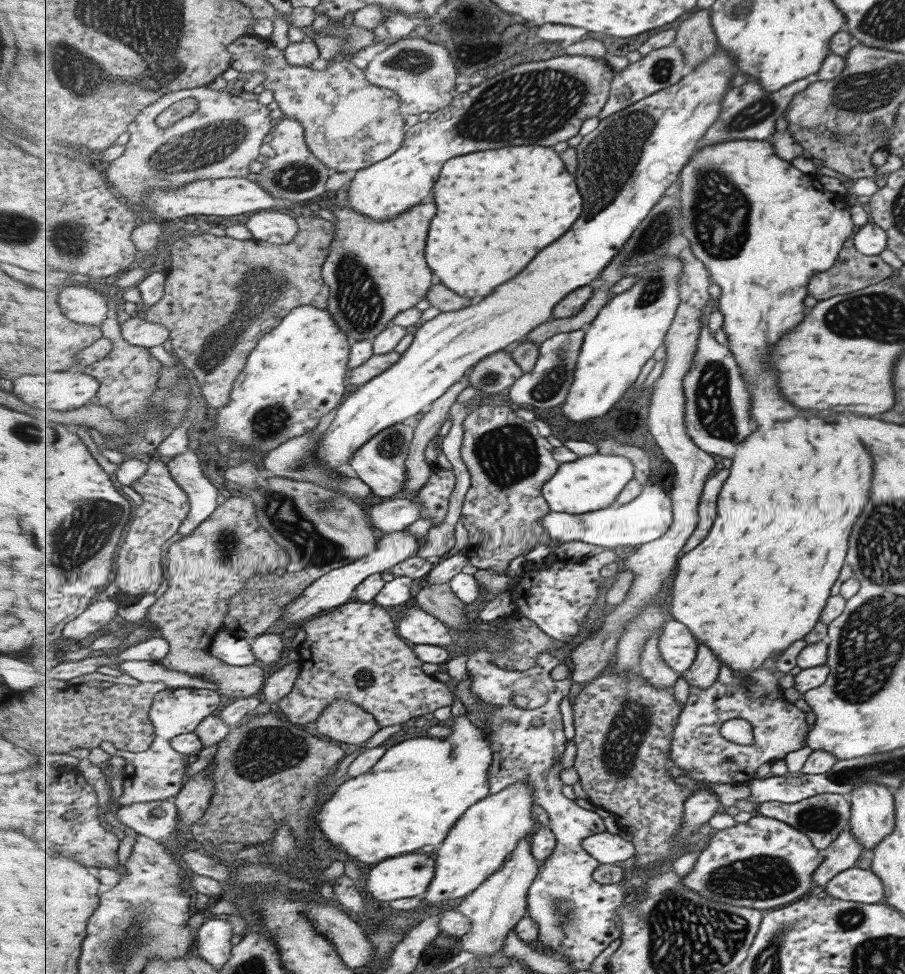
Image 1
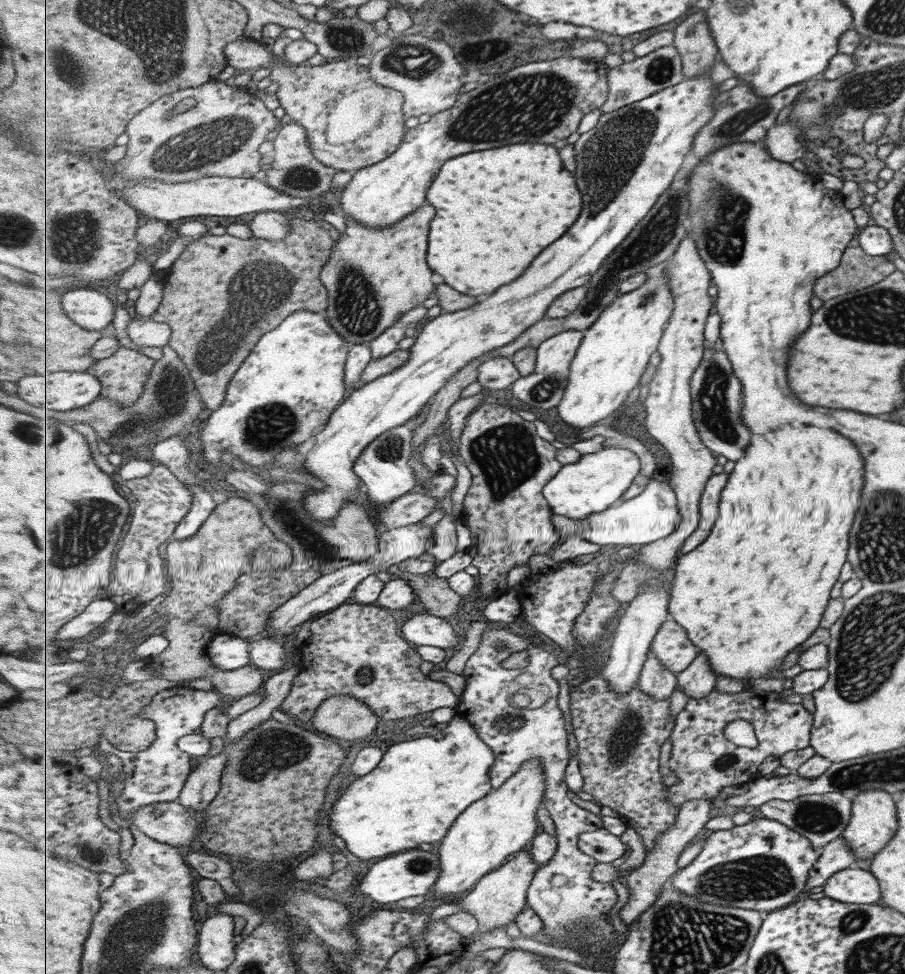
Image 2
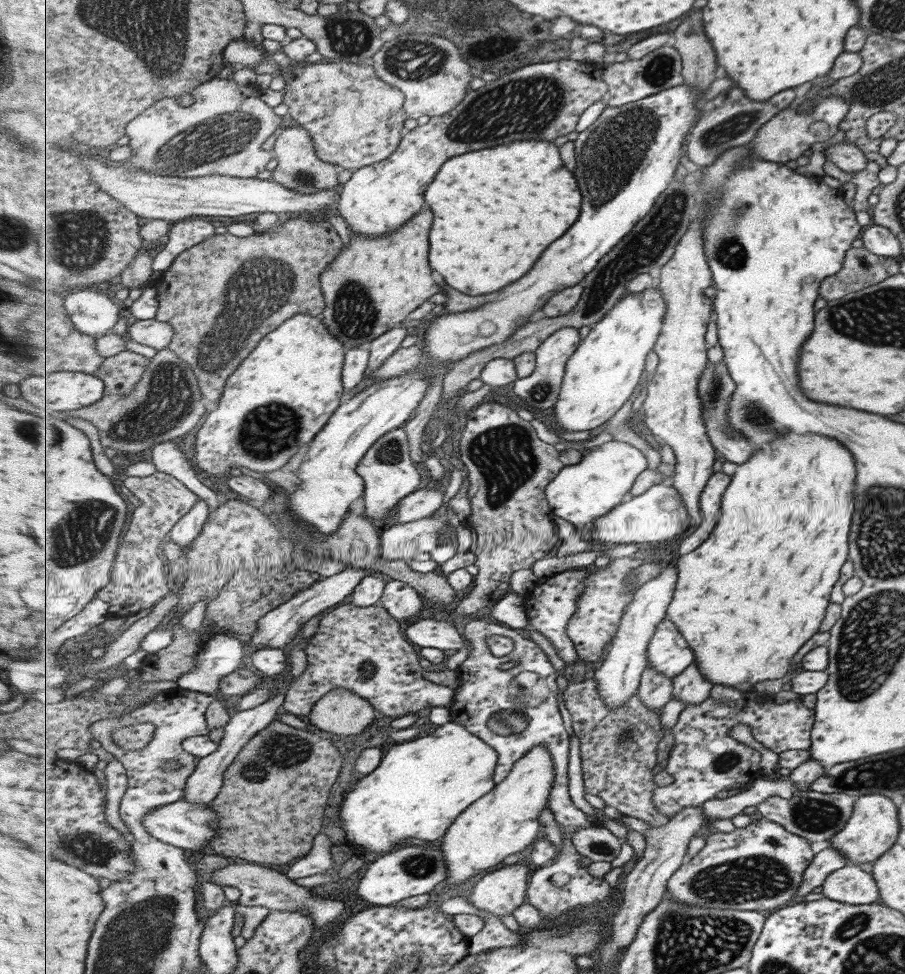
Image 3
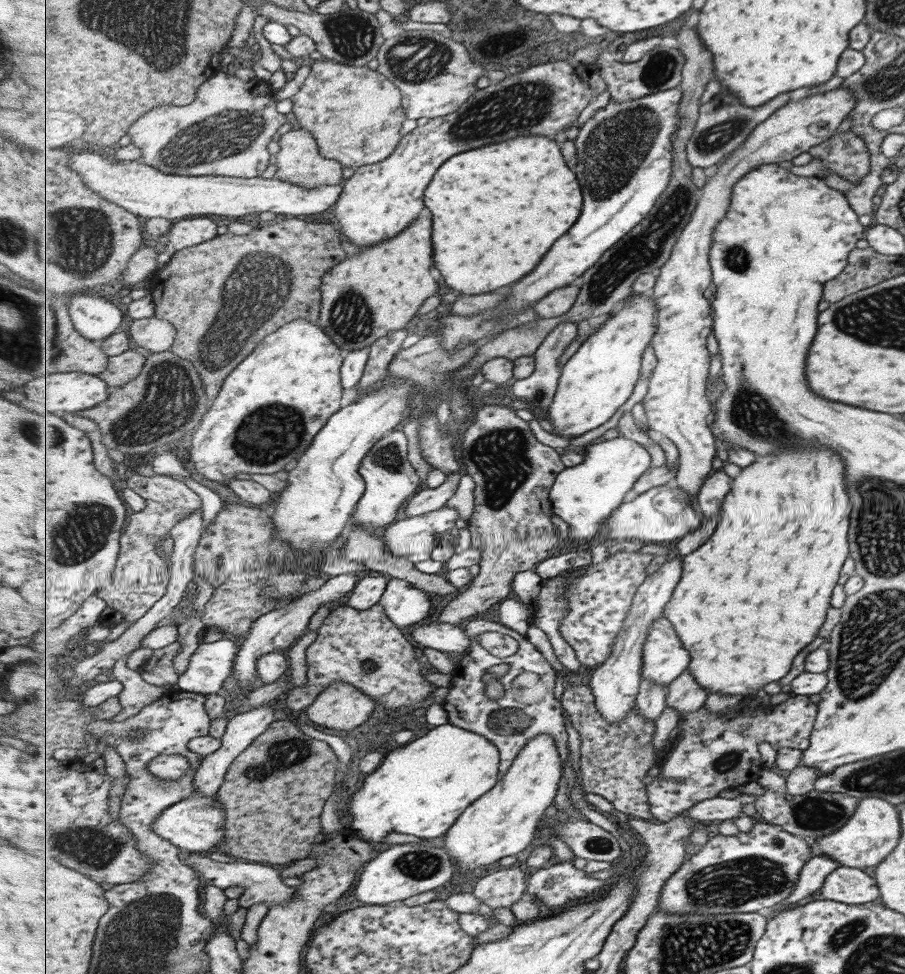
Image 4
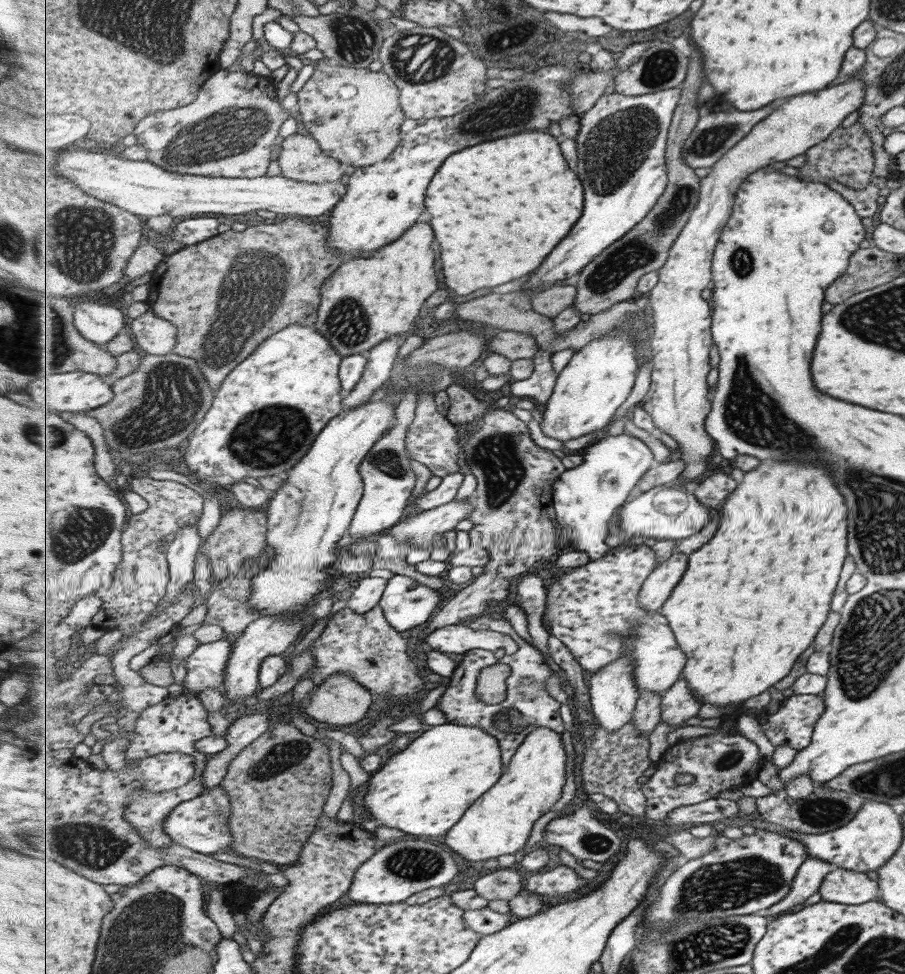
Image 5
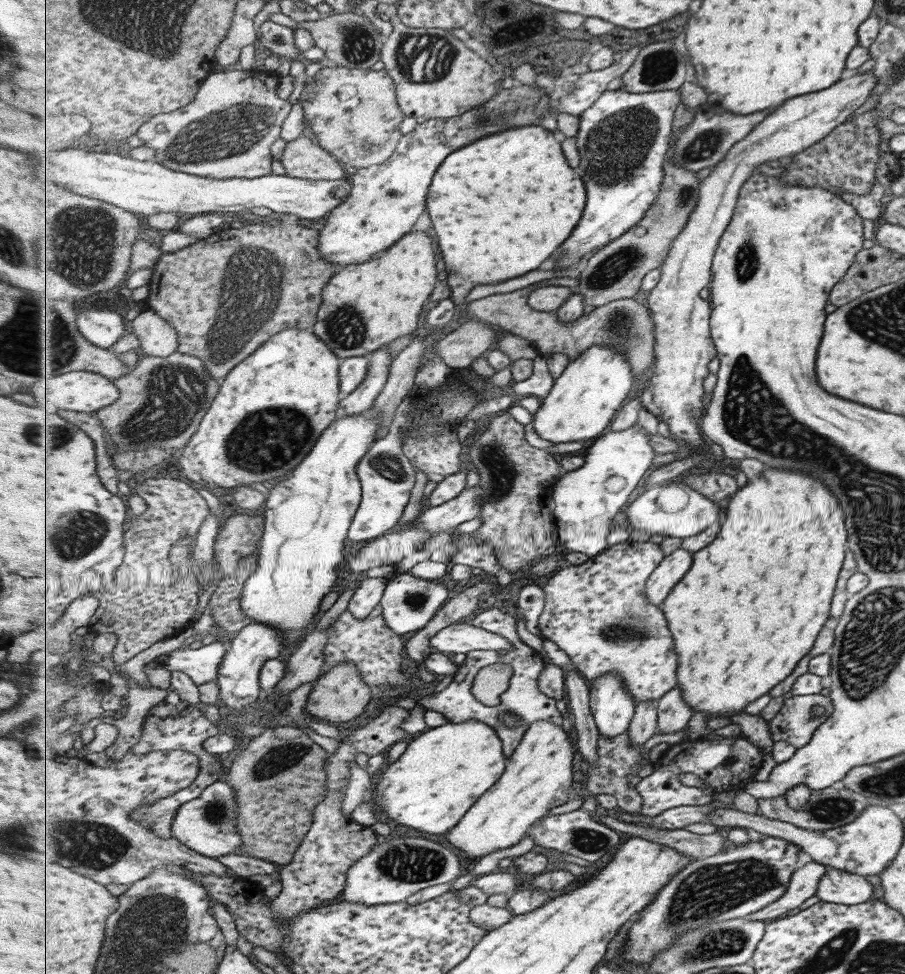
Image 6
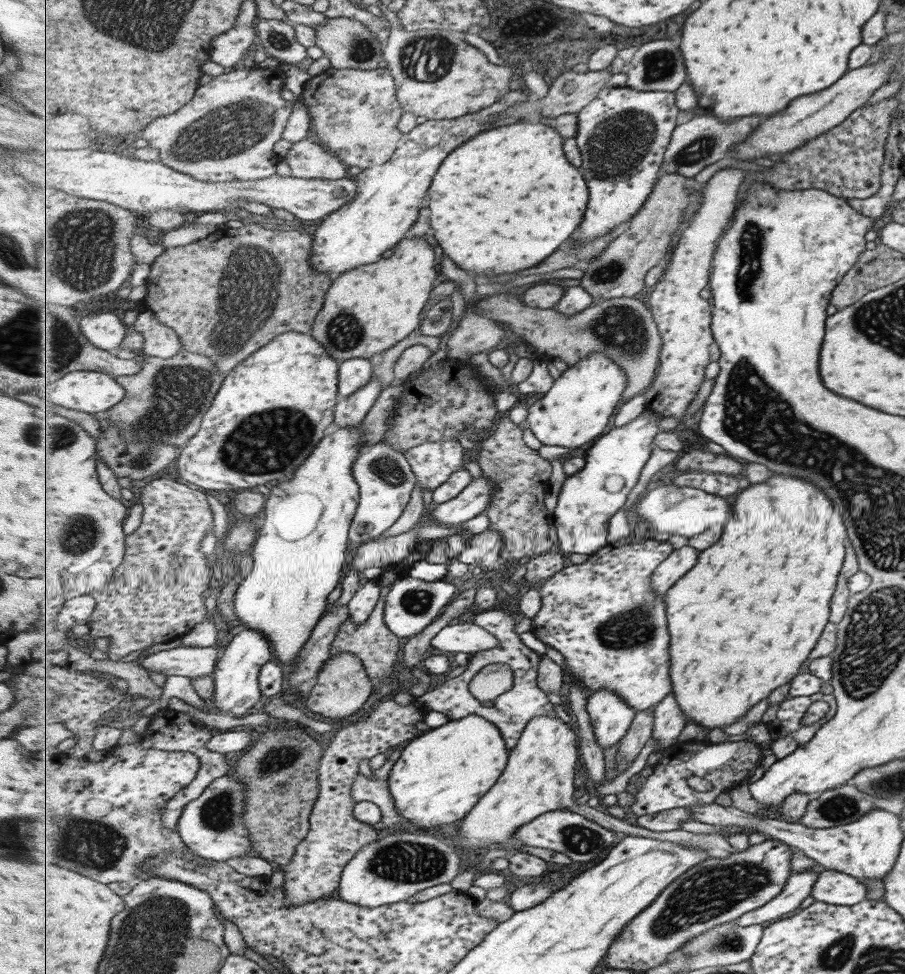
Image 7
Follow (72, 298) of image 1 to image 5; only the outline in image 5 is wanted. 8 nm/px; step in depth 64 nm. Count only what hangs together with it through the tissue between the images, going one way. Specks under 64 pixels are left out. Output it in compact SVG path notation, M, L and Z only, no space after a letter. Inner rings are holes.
M92 300L74 301L75 325L79 333L99 345L106 346L118 335L128 330L127 317L119 308Z

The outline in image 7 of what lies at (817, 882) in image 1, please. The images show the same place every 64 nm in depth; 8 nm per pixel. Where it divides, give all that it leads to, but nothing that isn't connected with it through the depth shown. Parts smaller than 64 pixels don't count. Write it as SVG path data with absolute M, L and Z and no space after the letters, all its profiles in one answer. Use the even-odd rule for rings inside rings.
M816 864L809 871L793 873L778 897L757 910L745 913L735 921L739 926L751 926L753 924L767 925L781 920L785 914L791 914L793 910L801 906L803 899L811 893L811 885L815 883L815 877L822 870L821 866Z

